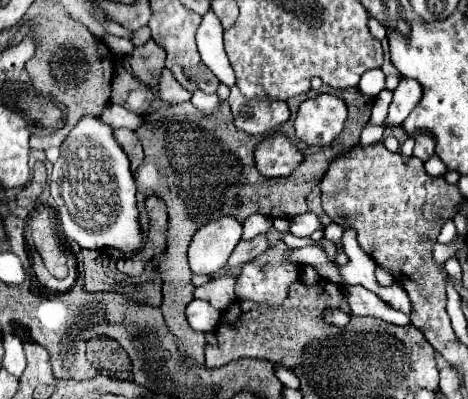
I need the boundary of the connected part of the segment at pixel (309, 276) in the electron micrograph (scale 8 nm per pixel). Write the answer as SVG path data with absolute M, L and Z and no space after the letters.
M304 265L304 267L300 269L300 281L302 281L304 285L314 285L314 283L320 281L320 275L318 275L318 271L316 271L312 265Z

